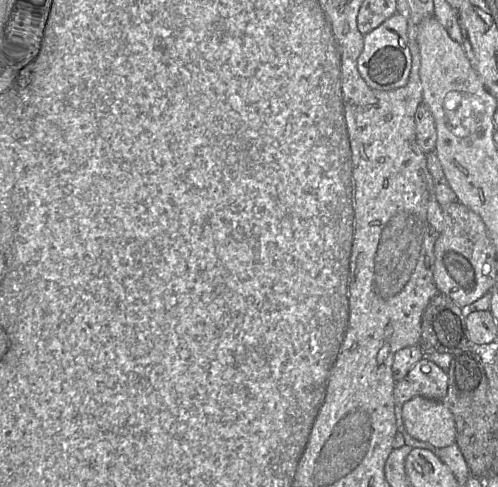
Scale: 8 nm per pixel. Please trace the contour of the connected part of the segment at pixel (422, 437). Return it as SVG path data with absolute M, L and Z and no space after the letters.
M417 395L402 405L407 432L415 439L441 449L456 441L456 425L442 401Z

